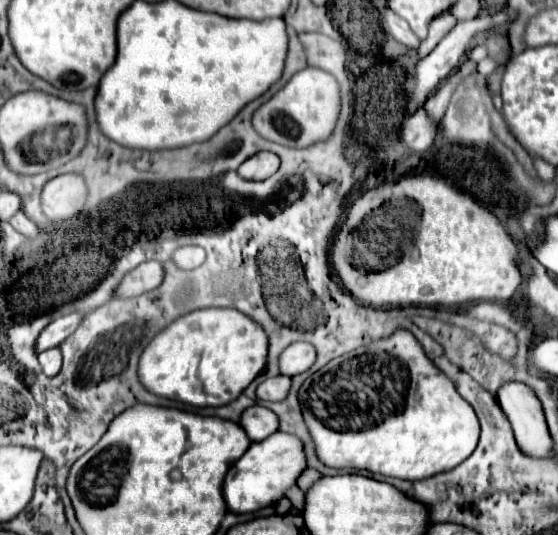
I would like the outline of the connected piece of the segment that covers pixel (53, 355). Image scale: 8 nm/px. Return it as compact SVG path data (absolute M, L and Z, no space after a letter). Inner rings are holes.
M52 348L52 350L46 350L46 352L38 354L38 360L40 360L40 366L42 366L46 376L56 376L60 372L60 368L62 368L60 348Z

